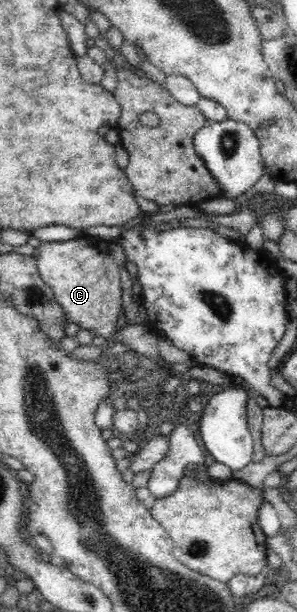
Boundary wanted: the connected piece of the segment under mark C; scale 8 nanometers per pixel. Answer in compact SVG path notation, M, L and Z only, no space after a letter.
M84 234L69 242L41 243L36 248L33 258L40 278L48 288L51 288L53 299L64 311L67 324L76 324L79 330L89 331L93 334L93 338L101 336L107 343L109 341L114 344L121 343L126 350L131 350L138 356L154 362L157 370L171 375L169 378L182 378L184 373L175 371L161 358L158 349L159 335L150 325L136 329L124 329L117 326L123 303L120 266L113 260L109 244L103 238Z

